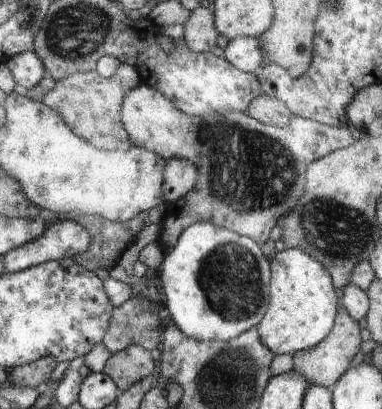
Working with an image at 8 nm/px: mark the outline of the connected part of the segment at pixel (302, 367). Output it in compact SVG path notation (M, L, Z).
M338 309L332 331L322 339L315 348L308 349L306 352L297 352L293 354L292 371L306 378L308 383L324 385L326 388L335 388L334 383L340 381L340 375L348 371L352 365L354 355L360 349L360 327L355 319L347 313L346 309Z

